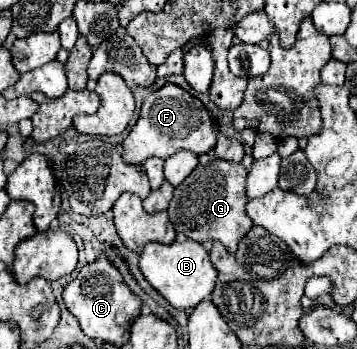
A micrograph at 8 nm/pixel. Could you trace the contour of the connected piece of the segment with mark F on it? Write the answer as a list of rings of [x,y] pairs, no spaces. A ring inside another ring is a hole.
[[[167,83],[145,97],[139,119],[131,129],[131,133],[127,135],[127,139],[123,141],[123,161],[141,165],[149,157],[165,159],[181,149],[203,155],[215,149],[215,143],[217,143],[217,125],[207,107],[185,89]]]

